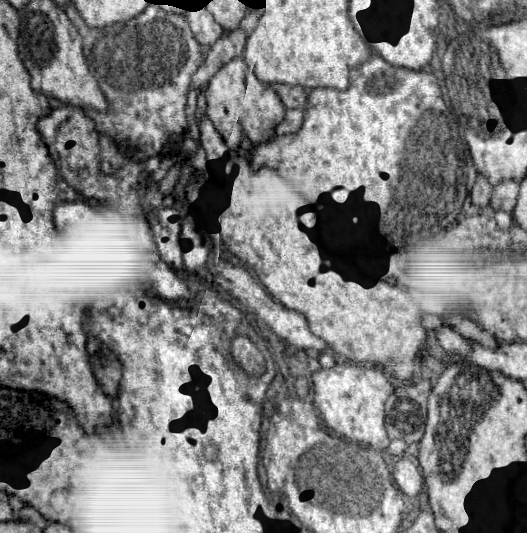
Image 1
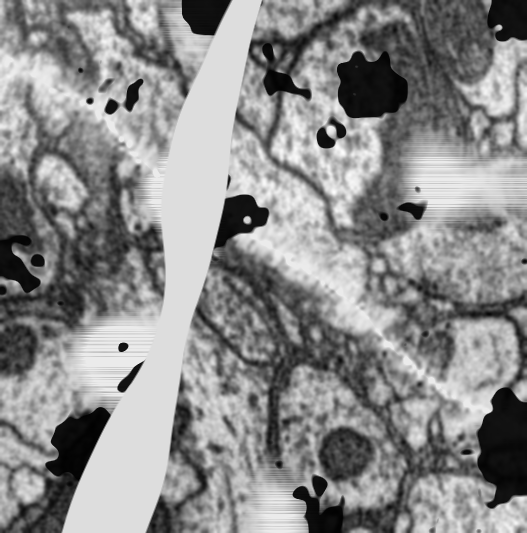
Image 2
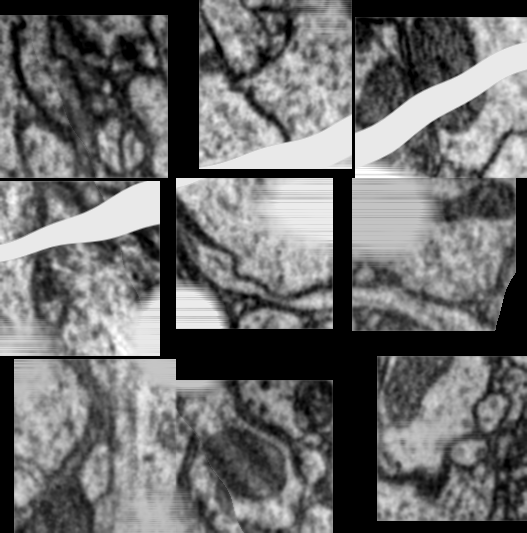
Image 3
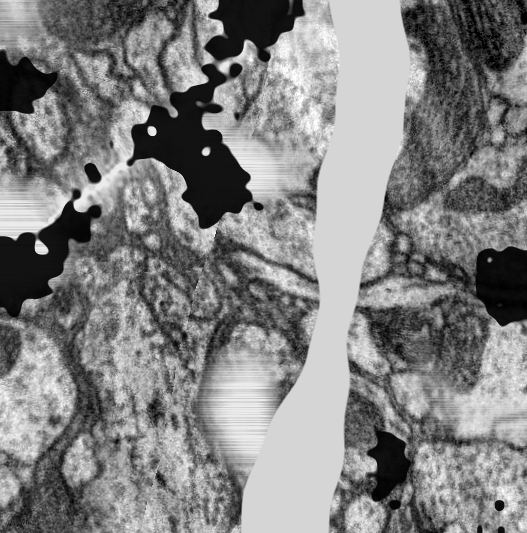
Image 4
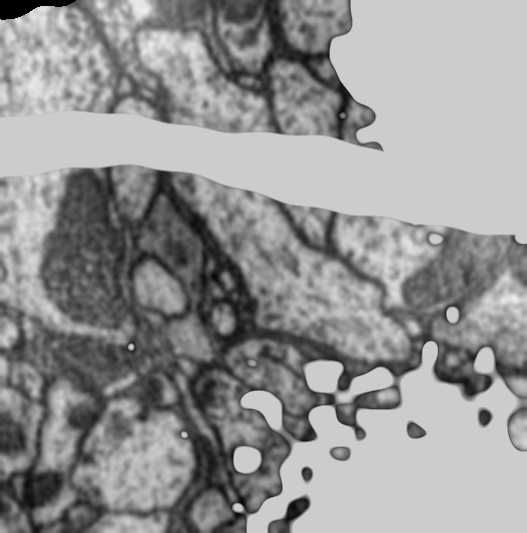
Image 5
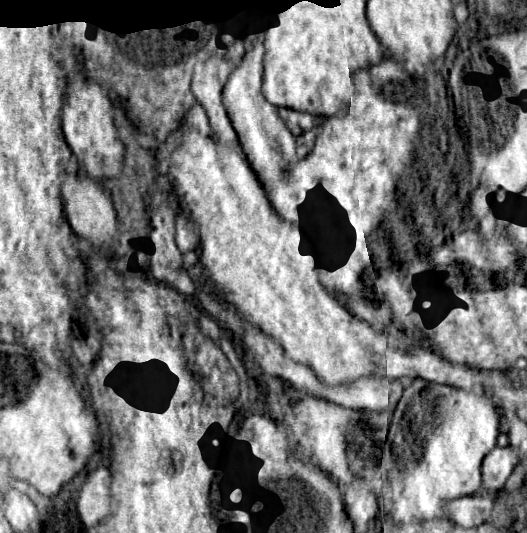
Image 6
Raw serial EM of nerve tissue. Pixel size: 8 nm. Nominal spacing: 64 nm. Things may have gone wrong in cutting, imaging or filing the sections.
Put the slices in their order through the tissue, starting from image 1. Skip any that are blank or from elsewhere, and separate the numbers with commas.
1, 3, 6, 4, 2, 5

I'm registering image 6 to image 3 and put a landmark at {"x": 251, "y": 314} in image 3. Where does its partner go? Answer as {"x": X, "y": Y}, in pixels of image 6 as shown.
{"x": 300, "y": 403}

